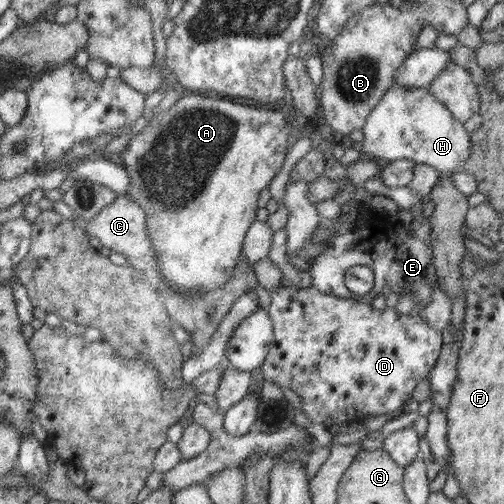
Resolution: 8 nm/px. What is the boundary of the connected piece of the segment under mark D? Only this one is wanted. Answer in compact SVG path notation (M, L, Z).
M314 285L308 288L277 287L271 293L270 308L268 308L269 318L272 320L274 338L269 346L269 353L261 366L265 380L270 380L276 386L288 387L294 390L302 399L304 414L312 424L324 424L327 429L331 426L346 425L353 421L363 420L372 415L393 415L402 408L402 404L411 398L412 391L419 382L426 381L436 364L439 352L442 348L441 331L432 329L420 314L403 315L396 308L386 307L384 310L374 309L371 303L361 303L349 298L337 297L331 294L320 292Z

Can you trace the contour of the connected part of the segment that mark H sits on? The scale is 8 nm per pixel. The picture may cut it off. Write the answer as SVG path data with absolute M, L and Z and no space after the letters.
M393 85L361 128L363 138L357 148L363 157L389 161L408 159L428 164L438 172L457 172L470 156L469 132L436 99L428 88L406 90Z

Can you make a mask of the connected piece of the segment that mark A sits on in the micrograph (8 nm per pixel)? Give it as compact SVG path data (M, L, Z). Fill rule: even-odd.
M181 92L178 101L162 111L156 118L152 119L148 125L130 139L126 149L120 152L122 162L120 165L128 174L128 193L126 195L137 202L146 213L146 230L149 234L153 249L157 254L157 261L161 268L163 279L175 290L183 295L192 293L203 293L220 285L223 285L232 276L232 269L240 262L243 240L250 225L256 219L256 210L259 208L258 196L269 187L271 181L279 173L283 166L284 158L289 152L289 136L294 131L290 122L286 119L286 111L275 111L273 108L261 109L244 104L234 104L227 97L217 97L216 95L204 95L189 92Z

